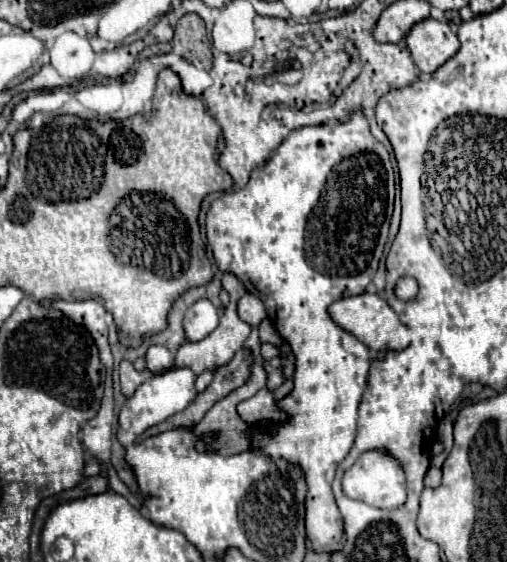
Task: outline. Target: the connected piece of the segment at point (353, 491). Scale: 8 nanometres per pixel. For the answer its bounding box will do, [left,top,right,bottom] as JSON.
[342,451,406,509]

